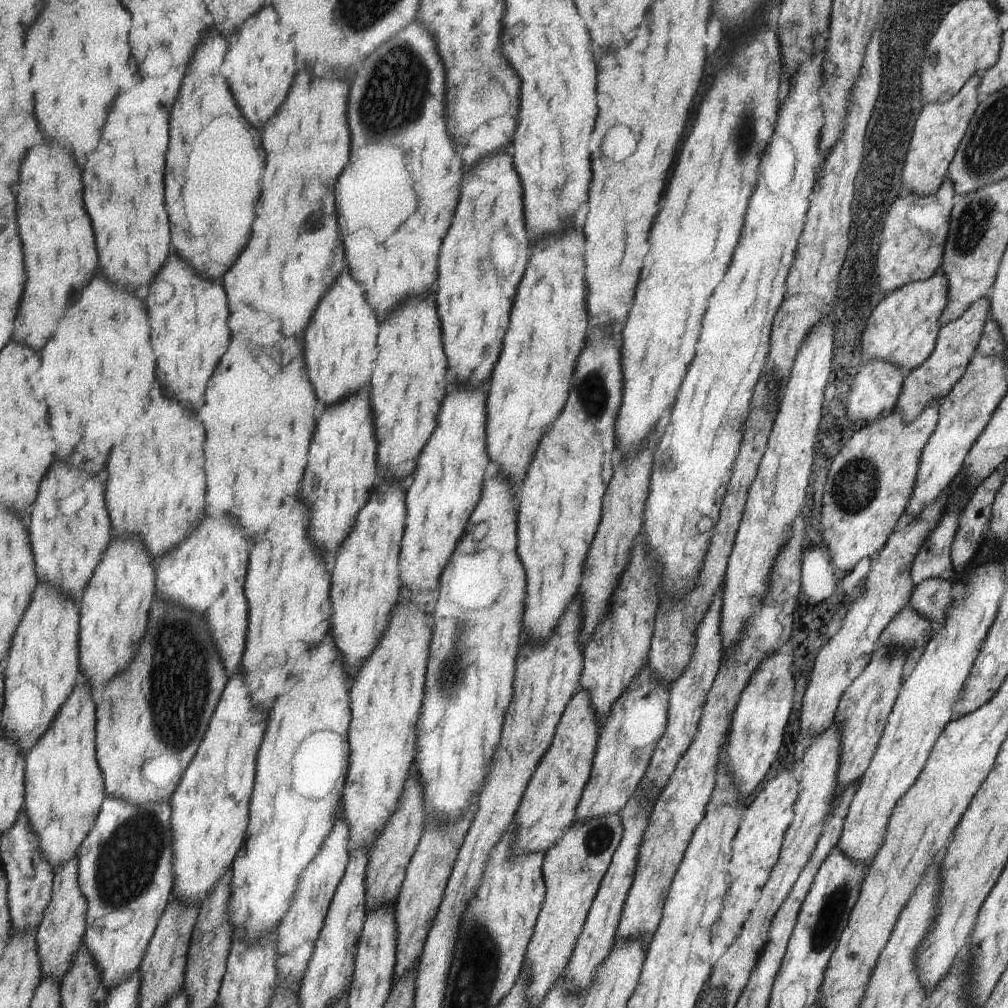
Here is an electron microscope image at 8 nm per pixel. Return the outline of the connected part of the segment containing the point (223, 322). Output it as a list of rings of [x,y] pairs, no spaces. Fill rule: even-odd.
[[[179,254],[169,256],[169,262],[165,262],[165,270],[157,274],[157,278],[151,284],[151,292],[147,296],[149,300],[149,314],[153,320],[153,346],[159,362],[159,378],[167,386],[169,394],[179,398],[181,402],[191,402],[193,408],[201,408],[205,404],[205,390],[207,382],[211,380],[219,360],[229,350],[231,342],[231,330],[229,330],[229,298],[219,280],[203,278],[195,272],[187,260],[183,260]]]

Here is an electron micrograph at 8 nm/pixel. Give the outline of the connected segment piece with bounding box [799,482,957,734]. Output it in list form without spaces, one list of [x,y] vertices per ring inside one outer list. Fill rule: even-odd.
[[[949,483],[947,489],[943,490],[941,494],[935,499],[929,506],[923,506],[921,514],[917,514],[913,520],[908,523],[901,523],[895,530],[887,537],[887,542],[883,545],[883,548],[875,553],[870,559],[870,569],[865,577],[865,585],[861,587],[859,596],[855,599],[855,602],[849,606],[848,611],[843,614],[840,629],[824,642],[823,648],[818,651],[813,667],[809,674],[809,683],[805,688],[805,696],[803,696],[803,702],[801,702],[801,714],[799,714],[799,728],[802,733],[802,728],[807,728],[809,734],[821,734],[823,730],[827,730],[834,718],[834,712],[836,711],[839,698],[843,694],[843,691],[853,682],[854,678],[857,678],[858,674],[869,664],[871,653],[875,649],[875,644],[878,642],[879,634],[883,632],[883,629],[889,620],[894,618],[897,612],[901,611],[901,608],[907,604],[910,599],[910,594],[914,584],[909,578],[909,568],[911,568],[911,562],[917,554],[917,550],[920,549],[921,542],[927,538],[929,530],[933,530],[933,526],[937,524],[941,514],[943,514],[943,508],[945,508],[945,502],[947,498],[957,490],[957,486],[953,486],[953,483]]]

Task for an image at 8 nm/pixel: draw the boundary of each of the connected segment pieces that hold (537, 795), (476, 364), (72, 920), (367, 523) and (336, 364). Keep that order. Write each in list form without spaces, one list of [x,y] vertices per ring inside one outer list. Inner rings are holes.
[[[581,687],[565,709],[553,744],[540,760],[531,784],[524,792],[524,800],[514,822],[517,838],[513,842],[513,854],[547,854],[561,842],[565,830],[569,830],[576,820],[577,806],[584,796],[585,786],[591,780],[599,740],[600,726],[596,710],[593,710],[591,694]]]
[[[509,150],[491,154],[489,158],[483,158],[477,166],[467,172],[465,182],[461,184],[461,206],[457,206],[457,218],[453,218],[453,230],[449,230],[449,238],[445,238],[445,250],[441,250],[441,278],[437,278],[437,304],[439,314],[443,320],[445,330],[445,352],[449,354],[449,364],[455,370],[457,378],[463,382],[477,380],[481,386],[485,385],[483,380],[489,380],[496,369],[495,362],[501,356],[503,350],[503,336],[509,330],[509,316],[515,302],[515,294],[519,288],[519,282],[525,274],[525,268],[529,264],[529,236],[527,236],[527,224],[525,224],[525,200],[523,200],[523,186],[521,178],[513,166],[513,152]],[[499,228],[511,228],[519,240],[521,240],[521,256],[517,262],[515,272],[509,278],[501,278],[493,272],[489,264],[489,242],[491,236]]]
[[[77,856],[60,869],[54,869],[56,877],[54,878],[52,901],[49,908],[45,910],[44,921],[41,922],[36,932],[43,979],[55,978],[57,982],[62,981],[73,968],[73,962],[76,961],[77,954],[84,945],[85,930],[88,928],[88,898],[85,898],[85,894],[81,892],[79,866]]]
[[[399,480],[395,482],[379,481],[376,490],[372,494],[368,505],[357,515],[357,526],[344,545],[339,550],[335,570],[333,570],[333,616],[332,630],[330,634],[336,642],[337,648],[343,654],[345,672],[353,678],[365,662],[373,656],[371,652],[380,645],[381,638],[385,636],[387,624],[393,620],[395,604],[401,596],[401,540],[405,534],[405,518],[408,517],[406,507],[407,487]]]
[[[349,270],[333,284],[333,290],[325,294],[325,302],[317,308],[317,318],[307,330],[307,366],[309,378],[315,384],[317,396],[327,404],[333,404],[353,392],[371,390],[371,376],[377,366],[377,336],[379,318],[367,302],[365,286],[353,278]]]

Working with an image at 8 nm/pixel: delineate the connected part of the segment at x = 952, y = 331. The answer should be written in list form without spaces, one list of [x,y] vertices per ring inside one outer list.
[[[988,296],[973,302],[959,318],[939,327],[933,352],[917,368],[903,375],[901,390],[895,402],[893,410],[901,416],[903,422],[913,422],[921,411],[931,404],[931,401],[940,401],[948,392],[965,370],[969,359],[974,355],[977,340],[981,336],[983,324],[989,317],[990,299]]]

